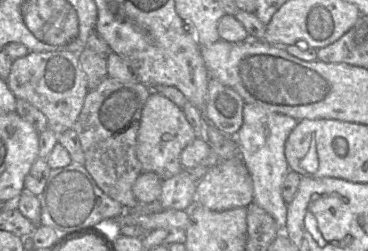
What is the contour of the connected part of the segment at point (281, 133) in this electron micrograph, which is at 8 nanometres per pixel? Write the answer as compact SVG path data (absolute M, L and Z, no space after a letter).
M246 104L243 109L243 123L235 135L238 154L245 163L253 182L253 203L270 214L279 229L284 230L287 221L287 204L282 197L282 185L291 171L285 157L285 143L298 121L290 116L272 112L255 104Z

